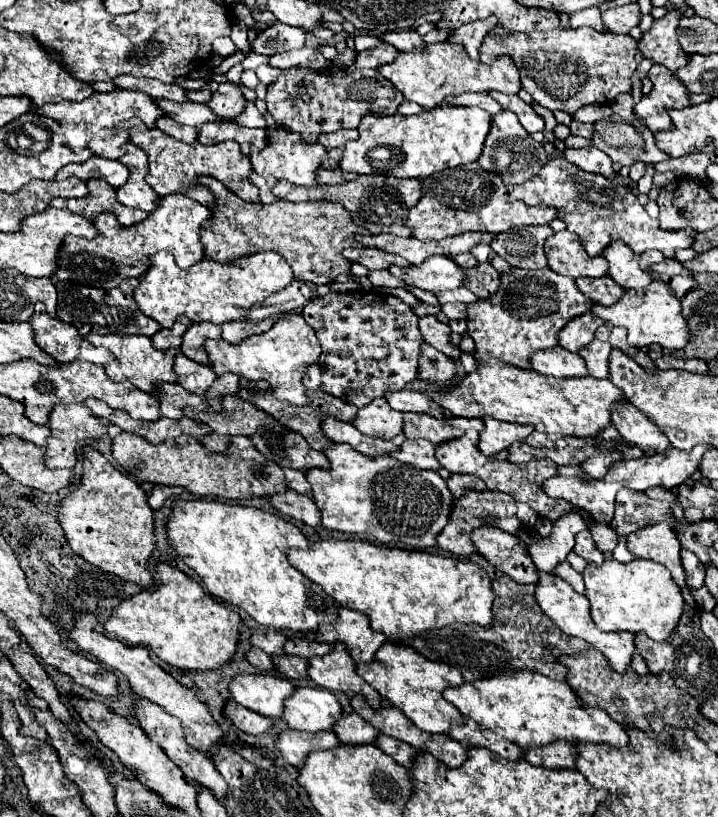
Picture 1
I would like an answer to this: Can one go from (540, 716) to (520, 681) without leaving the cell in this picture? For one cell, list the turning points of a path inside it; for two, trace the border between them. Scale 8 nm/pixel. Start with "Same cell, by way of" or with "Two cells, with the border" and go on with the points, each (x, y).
Same cell, by way of (533, 699)

